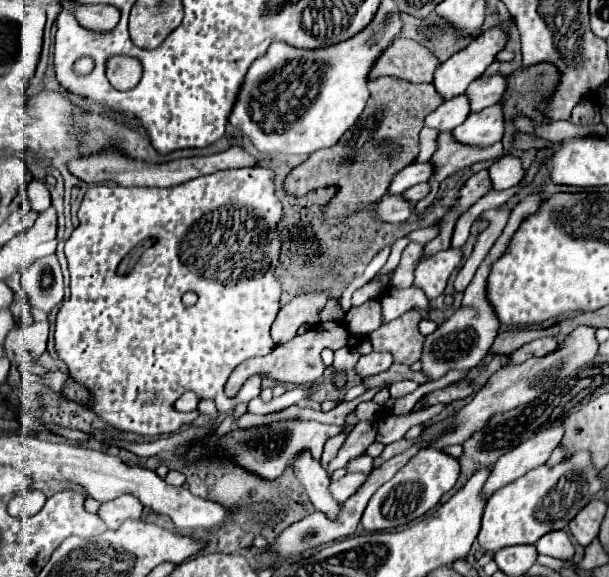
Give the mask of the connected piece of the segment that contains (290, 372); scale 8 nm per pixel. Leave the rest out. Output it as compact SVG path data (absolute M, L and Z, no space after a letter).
M321 323L317 327L313 325L305 335L297 335L291 341L287 341L283 345L277 345L269 355L247 359L241 365L237 365L233 369L233 373L229 375L227 383L225 383L225 395L235 397L237 391L241 389L241 385L247 381L247 377L255 375L255 373L263 373L265 377L271 377L271 379L277 379L277 381L289 381L289 383L297 383L297 385L315 383L323 375L323 361L319 357L321 349L331 347L335 351L335 349L339 349L343 345L351 347L355 343L357 343L357 339L349 337L349 333L345 331L343 323Z

